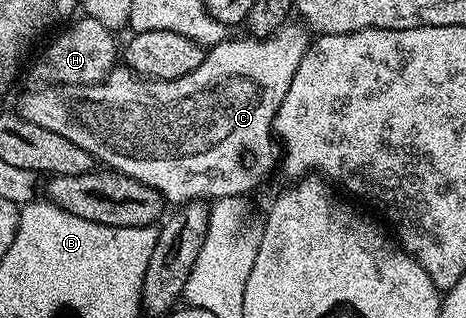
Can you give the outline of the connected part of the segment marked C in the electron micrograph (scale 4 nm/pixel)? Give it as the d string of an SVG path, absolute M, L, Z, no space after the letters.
M290 19L276 32L271 33L269 37L249 40L234 41L234 39L227 39L219 45L210 47L204 63L200 63L200 67L196 67L196 71L188 71L188 75L184 75L180 79L155 81L149 77L143 77L135 73L132 69L115 67L111 69L107 77L102 81L96 82L95 85L46 85L45 87L38 87L38 90L31 97L23 99L20 116L24 120L36 123L40 127L48 127L48 131L56 131L56 135L64 135L64 139L72 139L72 143L76 143L76 147L84 147L84 151L92 154L95 162L113 169L116 173L123 173L140 183L144 183L148 187L152 187L167 202L178 201L174 203L185 203L199 199L248 195L250 194L248 192L255 187L258 177L246 166L246 161L242 156L253 145L258 145L261 141L268 139L271 140L274 116L280 107L280 103L284 103L284 95L288 95L288 87L292 83L292 75L296 75L296 67L300 67L300 59L304 59L304 55L308 51L312 40L312 33L305 24Z

